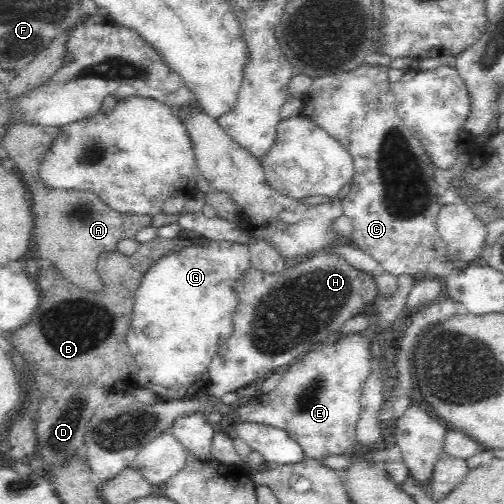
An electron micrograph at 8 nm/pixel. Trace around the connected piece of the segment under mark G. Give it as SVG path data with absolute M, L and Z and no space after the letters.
M216 241L212 242L210 246L189 246L183 248L181 251L174 251L168 255L164 255L154 266L149 268L149 271L143 276L137 291L135 292L135 302L133 304L133 320L131 330L128 332L127 343L132 355L134 355L137 364L137 382L135 386L150 388L154 394L160 398L174 398L186 399L192 398L200 388L209 386L210 379L207 374L209 364L218 350L218 346L226 340L228 334L231 332L231 313L235 308L234 291L230 291L230 283L228 280L234 280L236 276L247 265L250 265L250 250L248 244L234 241Z

